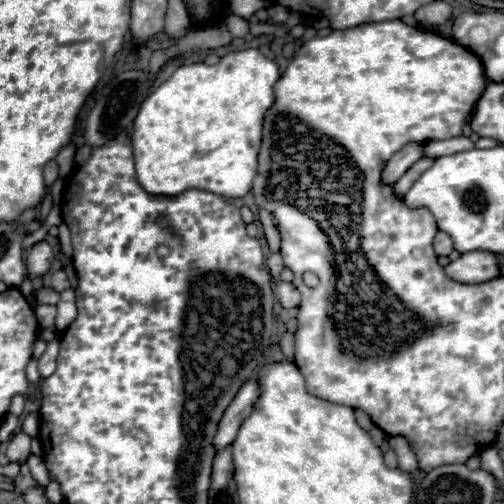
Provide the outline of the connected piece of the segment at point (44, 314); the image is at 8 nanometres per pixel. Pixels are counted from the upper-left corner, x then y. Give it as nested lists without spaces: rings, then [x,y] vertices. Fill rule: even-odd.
[[[34,304],[40,328],[54,328],[54,318],[56,318],[56,306],[50,304]]]

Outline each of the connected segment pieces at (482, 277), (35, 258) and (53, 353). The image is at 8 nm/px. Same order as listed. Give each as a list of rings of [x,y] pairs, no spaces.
[[[474,250],[452,260],[446,266],[446,272],[456,282],[482,284],[500,276],[500,264],[498,264],[496,254],[486,252],[486,250]]]
[[[46,240],[34,244],[34,246],[30,248],[30,252],[28,252],[28,258],[26,258],[28,278],[32,278],[32,276],[44,276],[44,274],[50,270],[52,258],[54,258],[52,246],[50,246]]]
[[[54,338],[52,342],[48,342],[48,348],[46,352],[42,354],[42,358],[38,360],[38,370],[40,370],[40,376],[42,378],[48,378],[54,368],[56,368],[56,358],[58,358],[58,350],[60,350],[60,340]]]

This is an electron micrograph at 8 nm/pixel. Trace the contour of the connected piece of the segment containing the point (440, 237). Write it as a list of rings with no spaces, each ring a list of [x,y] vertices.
[[[438,232],[434,240],[434,248],[438,256],[450,256],[454,252],[454,242],[446,232]]]

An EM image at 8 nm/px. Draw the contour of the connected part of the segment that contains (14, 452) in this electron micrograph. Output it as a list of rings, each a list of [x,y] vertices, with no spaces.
[[[18,432],[18,434],[10,440],[6,456],[8,456],[12,462],[20,462],[20,460],[24,462],[24,460],[32,454],[30,442],[32,442],[32,438],[30,438],[26,432]]]

